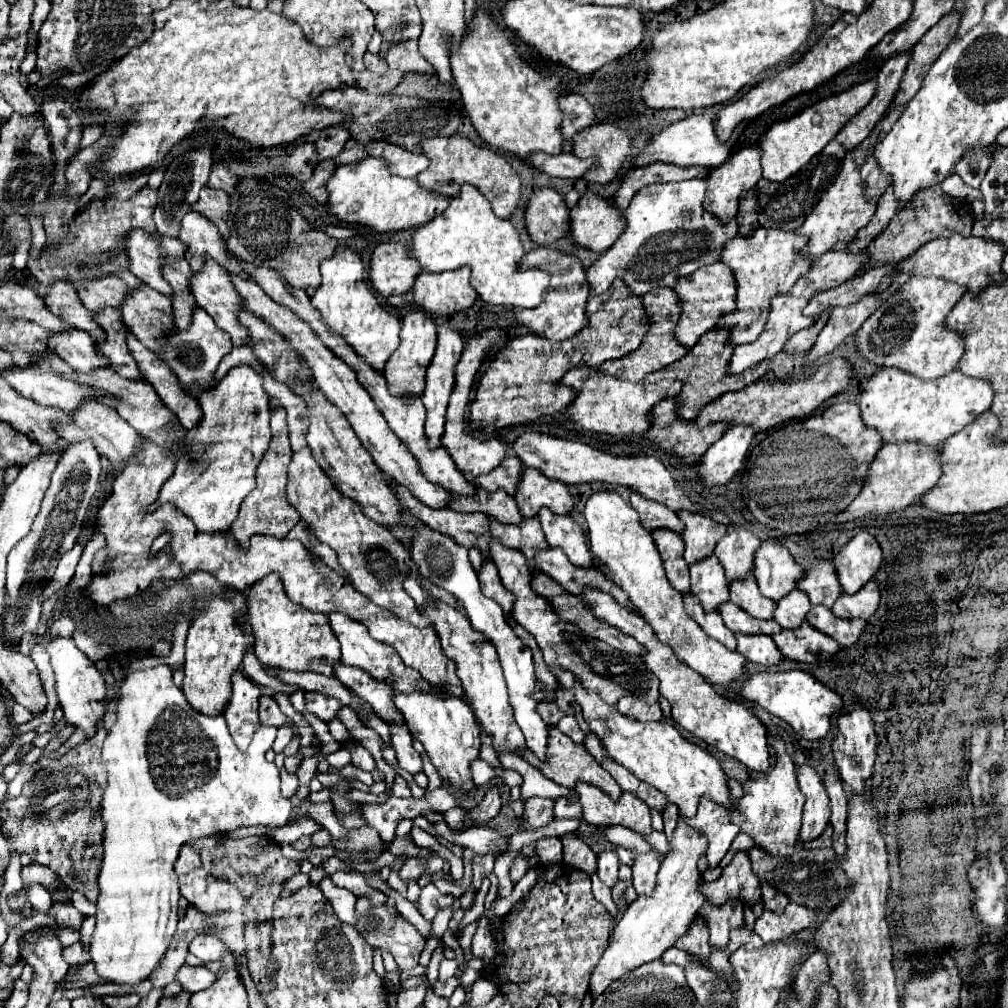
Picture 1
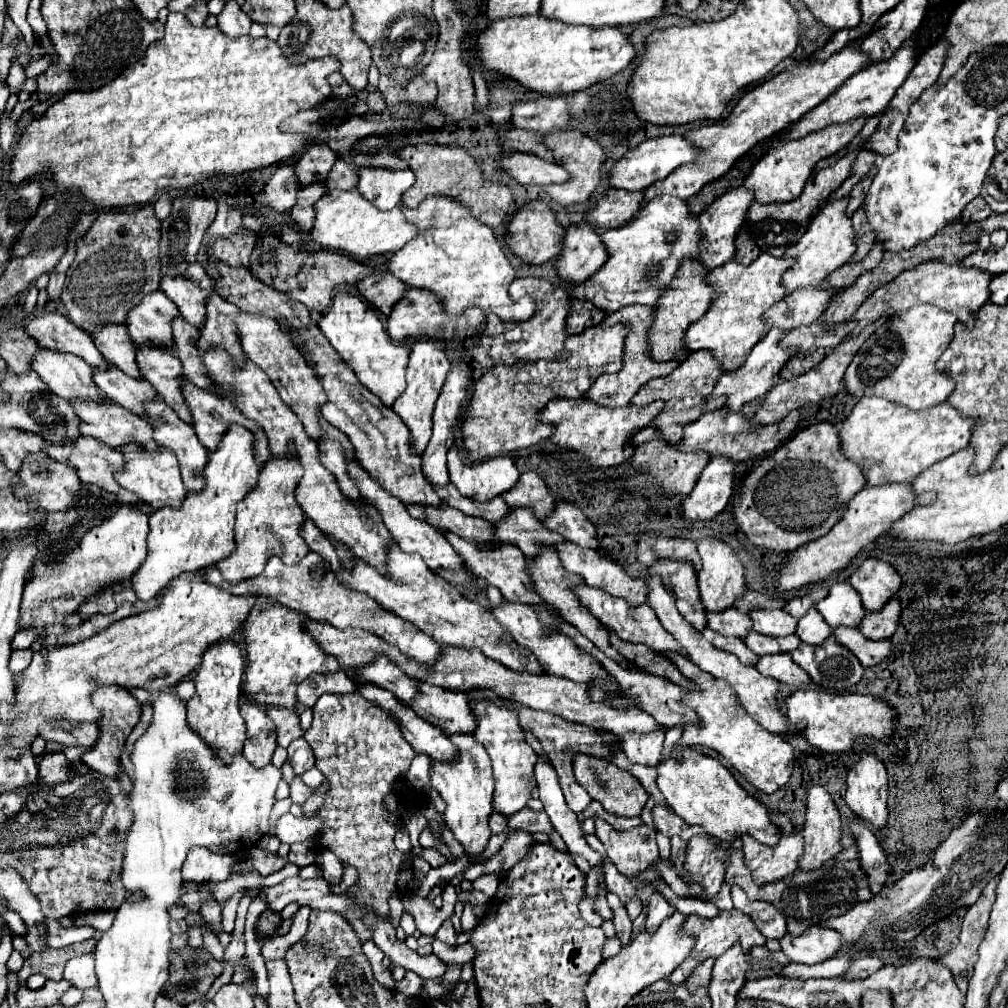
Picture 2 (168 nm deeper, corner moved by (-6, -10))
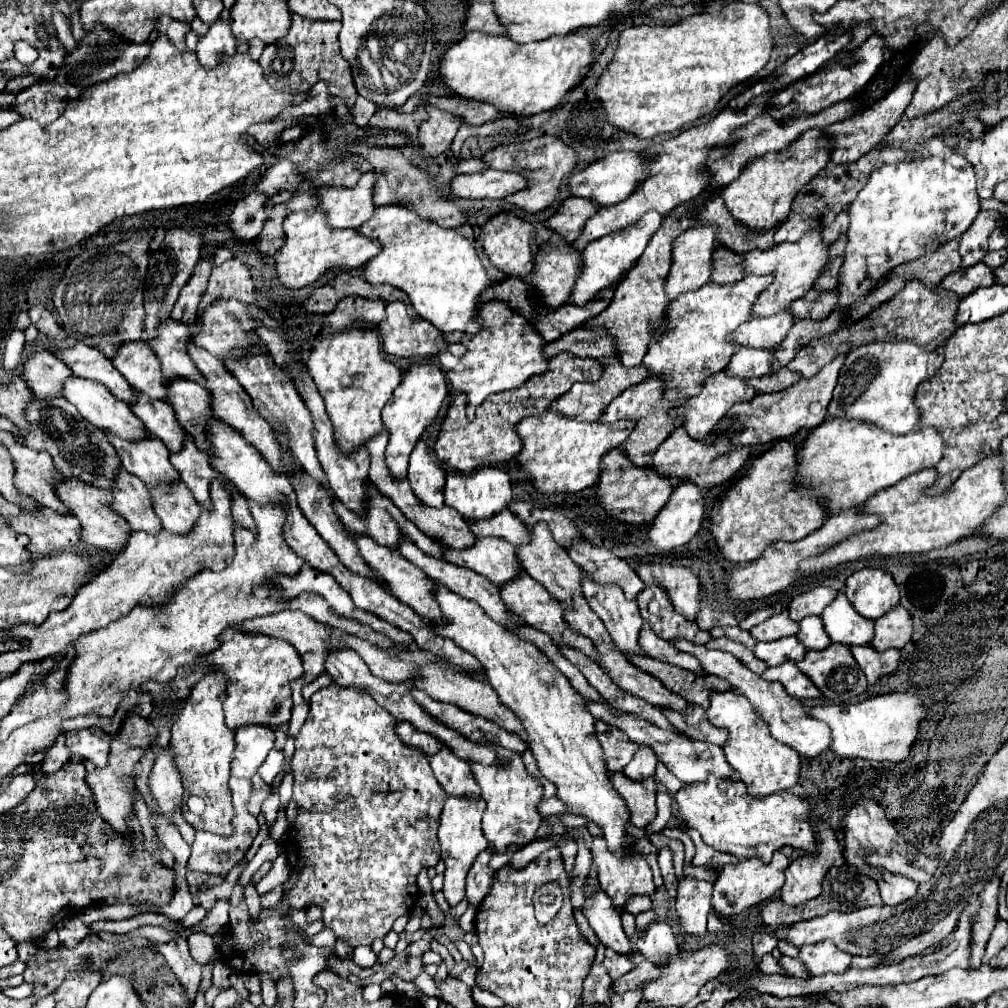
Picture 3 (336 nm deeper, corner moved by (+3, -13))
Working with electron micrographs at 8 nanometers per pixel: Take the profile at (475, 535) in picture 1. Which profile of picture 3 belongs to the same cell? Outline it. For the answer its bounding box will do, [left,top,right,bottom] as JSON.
[500,572,596,660]

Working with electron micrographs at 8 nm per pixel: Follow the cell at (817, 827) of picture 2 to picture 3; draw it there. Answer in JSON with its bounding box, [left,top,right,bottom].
[782,818,844,904]

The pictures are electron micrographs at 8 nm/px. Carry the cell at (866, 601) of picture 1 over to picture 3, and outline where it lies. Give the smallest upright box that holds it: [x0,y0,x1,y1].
[870,606,912,652]

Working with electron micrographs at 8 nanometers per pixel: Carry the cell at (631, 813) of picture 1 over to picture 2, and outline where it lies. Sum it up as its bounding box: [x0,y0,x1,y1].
[595,817,659,877]

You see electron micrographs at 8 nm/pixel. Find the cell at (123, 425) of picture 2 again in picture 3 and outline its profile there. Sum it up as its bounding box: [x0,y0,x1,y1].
[106,432,178,484]

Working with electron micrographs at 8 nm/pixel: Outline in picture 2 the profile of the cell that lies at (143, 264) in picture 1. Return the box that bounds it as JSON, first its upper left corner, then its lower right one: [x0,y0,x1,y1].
[159,265,215,329]

